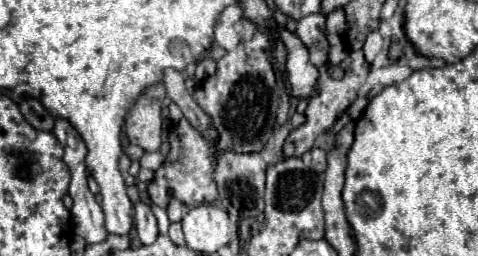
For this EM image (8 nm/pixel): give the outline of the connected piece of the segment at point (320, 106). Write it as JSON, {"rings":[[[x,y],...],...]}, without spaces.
{"rings":[[[362,51],[350,53],[340,65],[322,67],[322,69],[320,69],[320,93],[310,99],[310,103],[308,103],[308,107],[306,107],[306,113],[304,113],[306,121],[304,121],[300,127],[296,127],[296,129],[290,131],[290,135],[288,135],[286,143],[284,143],[284,149],[282,149],[282,153],[284,153],[286,159],[290,159],[290,157],[302,157],[306,151],[310,151],[310,149],[314,147],[316,139],[318,139],[318,137],[336,121],[336,117],[338,117],[342,111],[346,111],[346,109],[350,107],[350,103],[356,99],[358,89],[364,85],[368,73],[370,73],[370,65],[364,61]]]}

